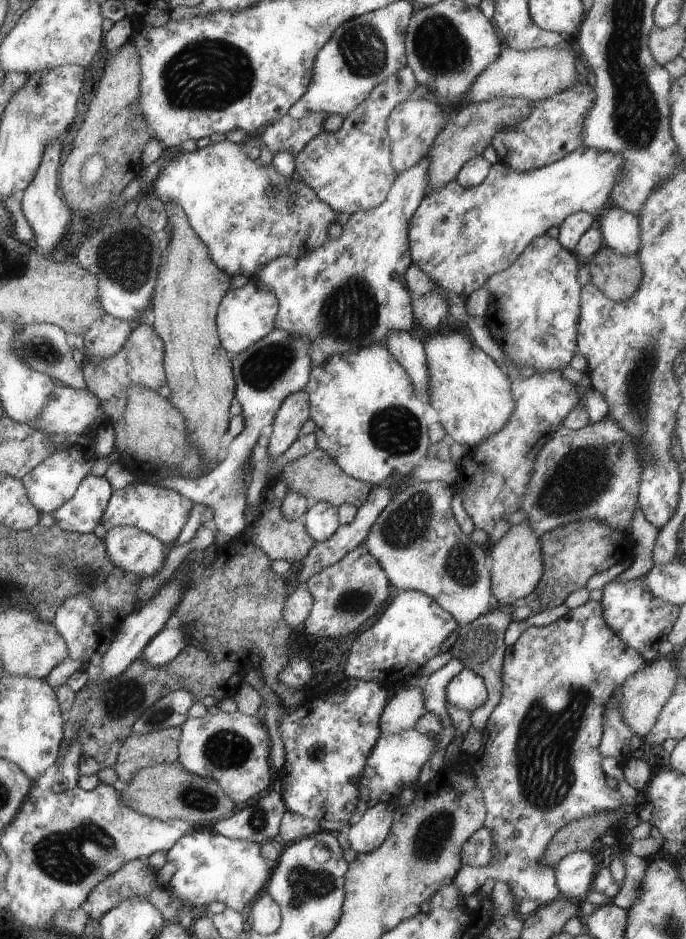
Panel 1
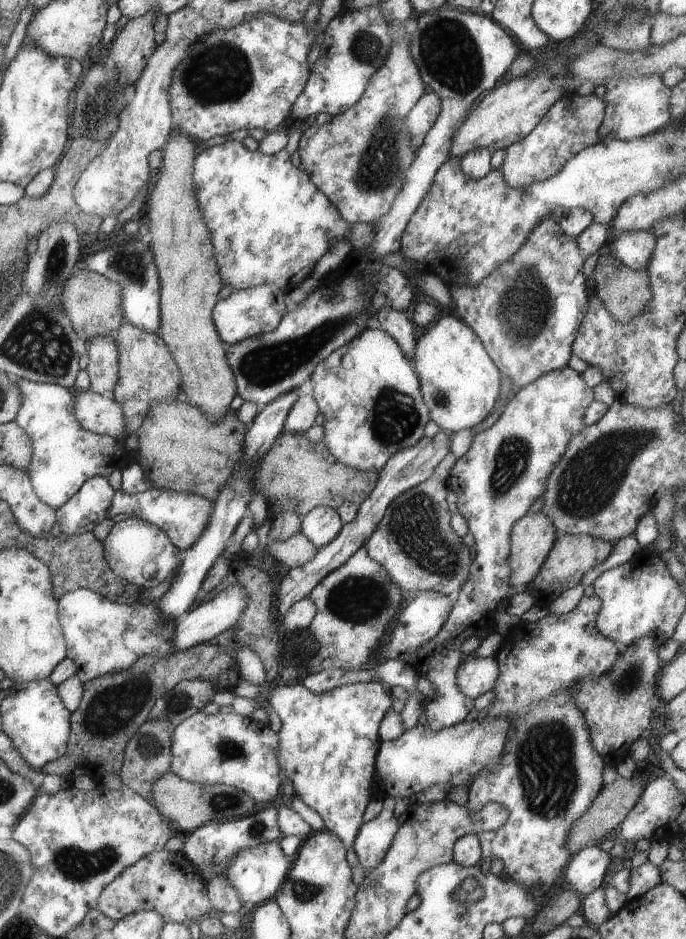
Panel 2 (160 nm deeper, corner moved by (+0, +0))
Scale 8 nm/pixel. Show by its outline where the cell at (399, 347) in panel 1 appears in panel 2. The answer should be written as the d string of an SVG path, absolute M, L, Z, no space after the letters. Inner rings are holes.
M392 307L381 308L375 316L375 325L392 336L404 354L412 360L417 340L414 334L414 324L408 313L397 311Z

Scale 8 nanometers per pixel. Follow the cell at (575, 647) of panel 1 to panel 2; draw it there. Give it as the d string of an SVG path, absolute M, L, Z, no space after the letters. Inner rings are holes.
M583 596L582 600L578 603L578 606L571 610L570 612L556 615L550 613L544 618L541 618L534 624L528 624L522 622L522 620L514 620L510 622L508 626L503 630L506 637L497 653L495 654L495 659L500 665L497 681L495 682L493 688L493 694L495 695L492 704L489 706L488 715L491 717L510 717L511 718L511 738L507 744L507 750L504 751L502 758L495 773L484 773L476 777L473 780L471 787L469 788L469 798L467 806L472 810L476 811L477 808L482 808L488 803L498 803L507 808L508 816L506 822L496 831L478 831L475 835L479 838L482 853L481 855L486 858L487 861L491 861L491 858L496 856L502 860L504 867L503 870L506 876L518 881L523 884L526 888L529 888L531 892L542 892L546 894L552 886L554 886L554 880L560 878L562 870L566 868L570 857L573 855L571 850L568 848L569 832L571 831L572 825L592 806L593 800L598 796L600 789L603 787L604 782L602 781L602 769L605 766L605 760L595 751L595 747L592 744L591 736L586 726L585 718L583 717L580 709L573 702L571 695L571 688L575 685L576 681L581 681L582 679L589 679L590 677L596 677L605 675L608 669L613 667L616 662L617 656L620 654L621 646L615 643L613 640L606 638L603 634L598 632L595 627L595 622L598 613L601 609L602 601L599 596Z

